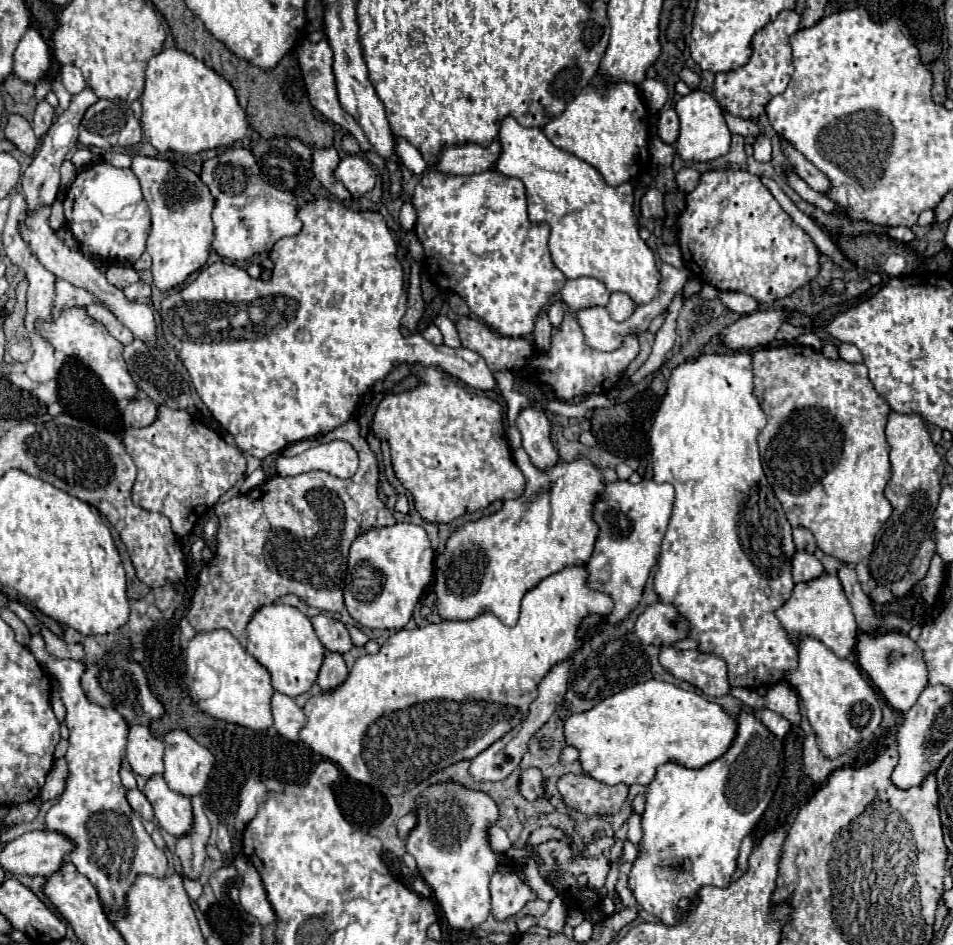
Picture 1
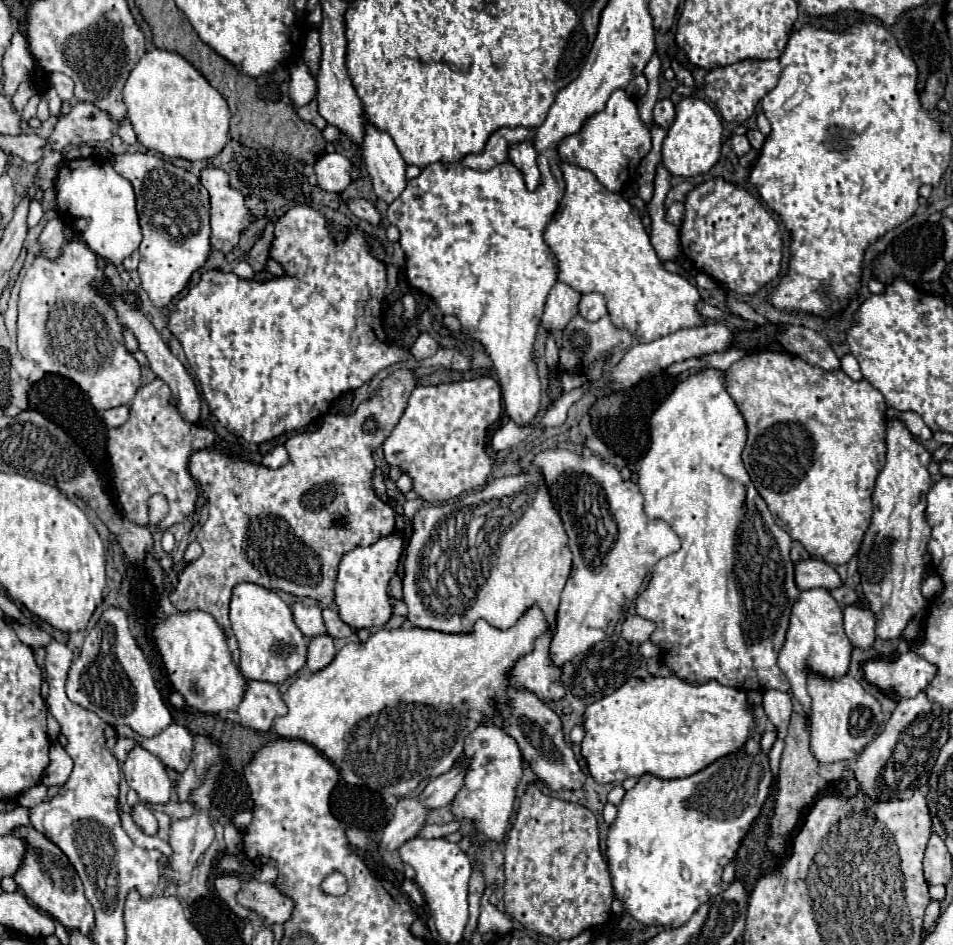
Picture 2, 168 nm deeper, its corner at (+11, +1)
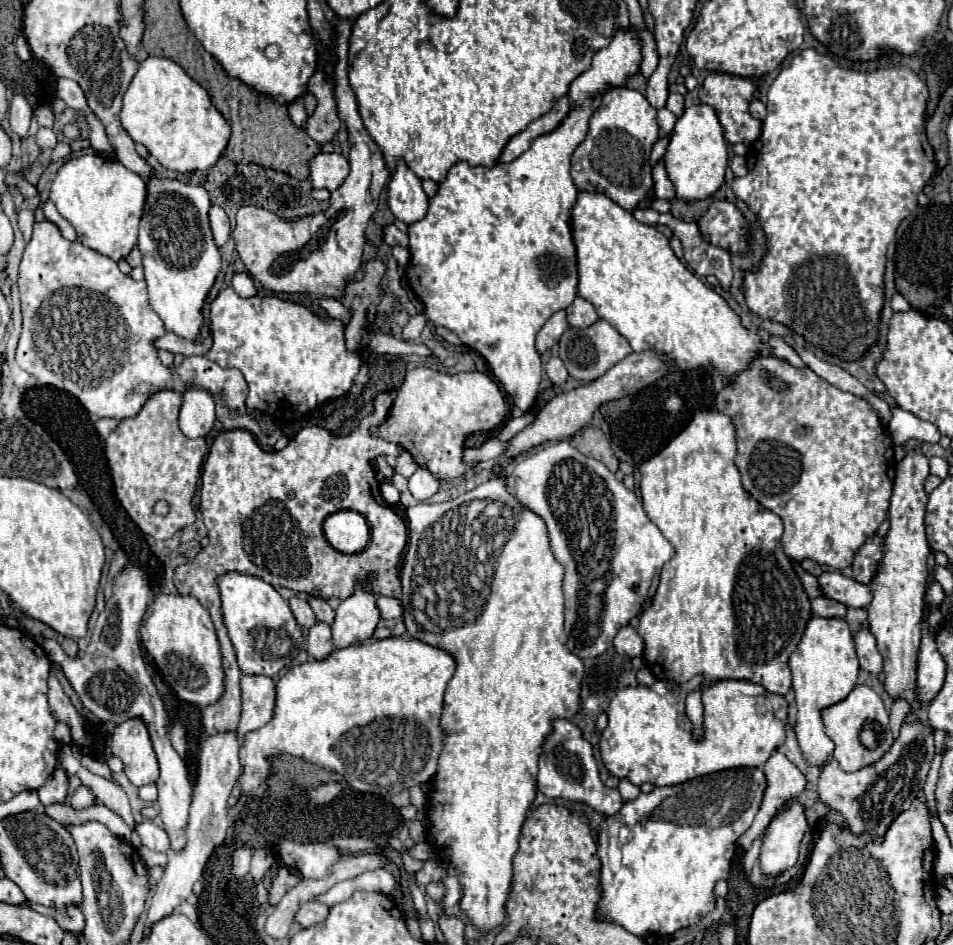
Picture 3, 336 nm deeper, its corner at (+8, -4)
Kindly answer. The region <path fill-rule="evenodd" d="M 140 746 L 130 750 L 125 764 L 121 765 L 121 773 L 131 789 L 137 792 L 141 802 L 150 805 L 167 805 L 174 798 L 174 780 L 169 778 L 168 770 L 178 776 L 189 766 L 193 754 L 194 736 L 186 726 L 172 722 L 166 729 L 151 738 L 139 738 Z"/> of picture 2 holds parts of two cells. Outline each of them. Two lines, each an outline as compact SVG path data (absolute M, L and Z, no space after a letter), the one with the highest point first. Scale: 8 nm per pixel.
M172 722L157 736L139 740L140 746L155 755L166 770L172 770L180 776L186 770L186 766L189 766L194 736L186 726Z
M141 746L130 750L121 773L141 802L150 805L167 805L174 798L174 780L169 778L165 766Z

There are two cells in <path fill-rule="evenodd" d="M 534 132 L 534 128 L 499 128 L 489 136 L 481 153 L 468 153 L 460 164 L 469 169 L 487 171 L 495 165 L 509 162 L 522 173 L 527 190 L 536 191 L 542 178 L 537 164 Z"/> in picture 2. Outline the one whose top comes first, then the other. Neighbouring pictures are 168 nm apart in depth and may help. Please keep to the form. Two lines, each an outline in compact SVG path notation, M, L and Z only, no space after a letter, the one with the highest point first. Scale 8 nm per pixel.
M499 128L489 136L481 153L468 153L461 159L460 164L477 171L493 169L495 165L506 162L509 145L534 138L534 132L534 128Z
M534 138L509 145L507 152L506 162L513 164L522 173L523 180L529 191L536 191L542 182L537 156Z

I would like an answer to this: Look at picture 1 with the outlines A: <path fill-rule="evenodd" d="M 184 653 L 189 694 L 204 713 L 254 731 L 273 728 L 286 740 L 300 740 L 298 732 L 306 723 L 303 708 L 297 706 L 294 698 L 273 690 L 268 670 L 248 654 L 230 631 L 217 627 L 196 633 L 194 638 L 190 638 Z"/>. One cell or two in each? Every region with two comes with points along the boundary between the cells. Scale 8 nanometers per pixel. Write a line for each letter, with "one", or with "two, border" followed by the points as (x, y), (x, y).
A: two, border (274, 691), (269, 699), (272, 719), (271, 727)

